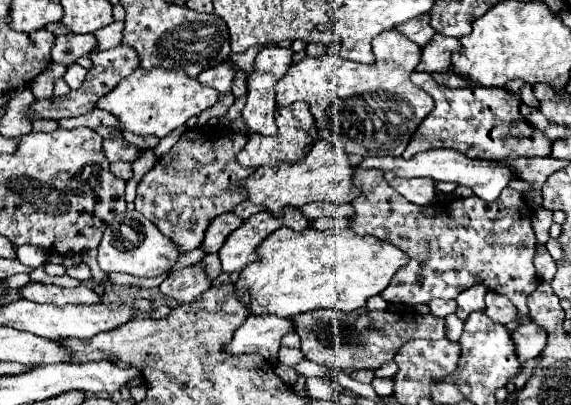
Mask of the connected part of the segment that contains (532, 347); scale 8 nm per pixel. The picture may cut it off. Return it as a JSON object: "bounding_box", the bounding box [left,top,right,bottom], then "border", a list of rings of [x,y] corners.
{"bounding_box":[512,322,546,362],"border":[[[524,322],[522,326],[518,326],[512,332],[512,338],[516,342],[516,352],[520,354],[520,362],[528,360],[528,358],[536,358],[544,346],[546,346],[546,330],[542,326],[538,326],[536,322]]]}

